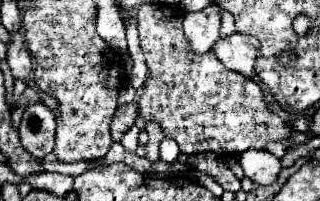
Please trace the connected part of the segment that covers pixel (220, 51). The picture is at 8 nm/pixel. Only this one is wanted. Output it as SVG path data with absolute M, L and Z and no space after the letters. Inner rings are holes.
M232 34L224 40L218 40L212 50L226 68L230 68L238 74L244 74L246 78L254 76L256 56L260 50L258 38L244 36L244 34Z

